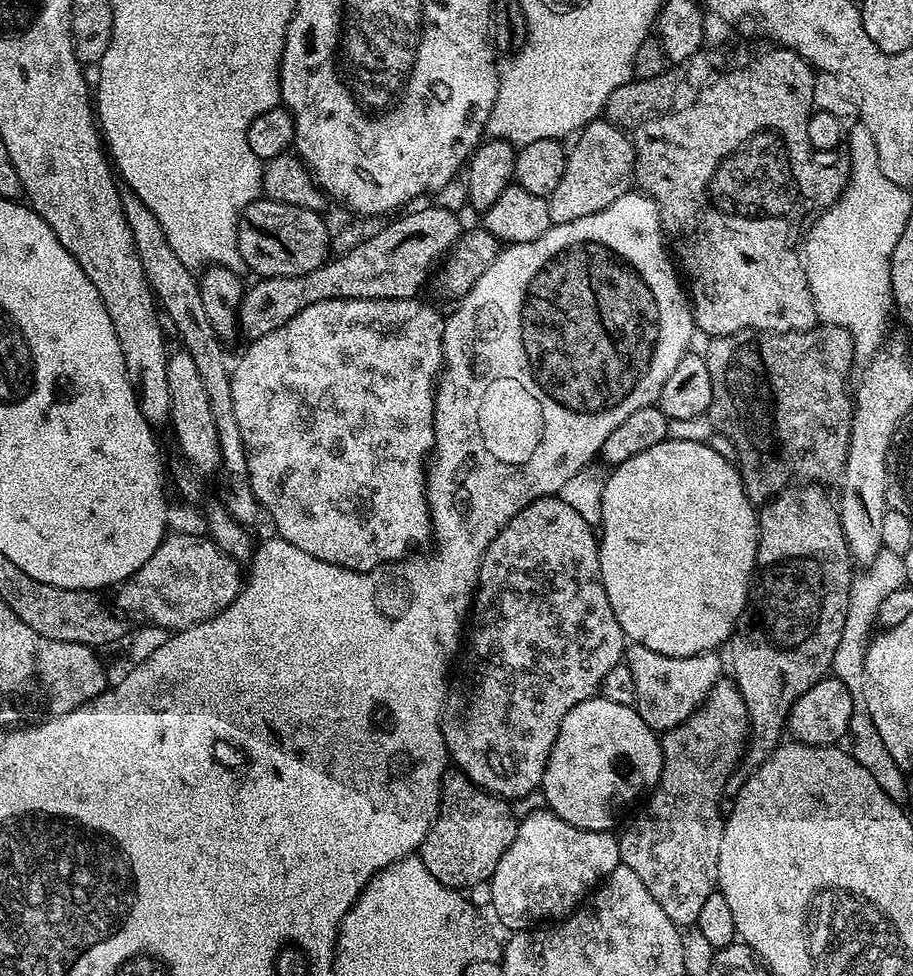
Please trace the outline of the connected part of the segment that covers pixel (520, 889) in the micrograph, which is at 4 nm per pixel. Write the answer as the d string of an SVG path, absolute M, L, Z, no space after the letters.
M543 810L544 812L532 812L528 817L521 819L516 827L514 842L507 848L505 854L499 859L498 866L495 867L495 872L492 879L489 881L490 900L492 908L500 920L501 924L508 927L509 931L523 931L526 924L533 922L542 922L544 918L552 917L564 918L571 915L583 903L583 900L589 895L592 889L595 889L614 869L620 864L620 844L619 839L611 831L586 831L580 827L570 826L570 822L566 822L562 818L558 818L551 810Z

